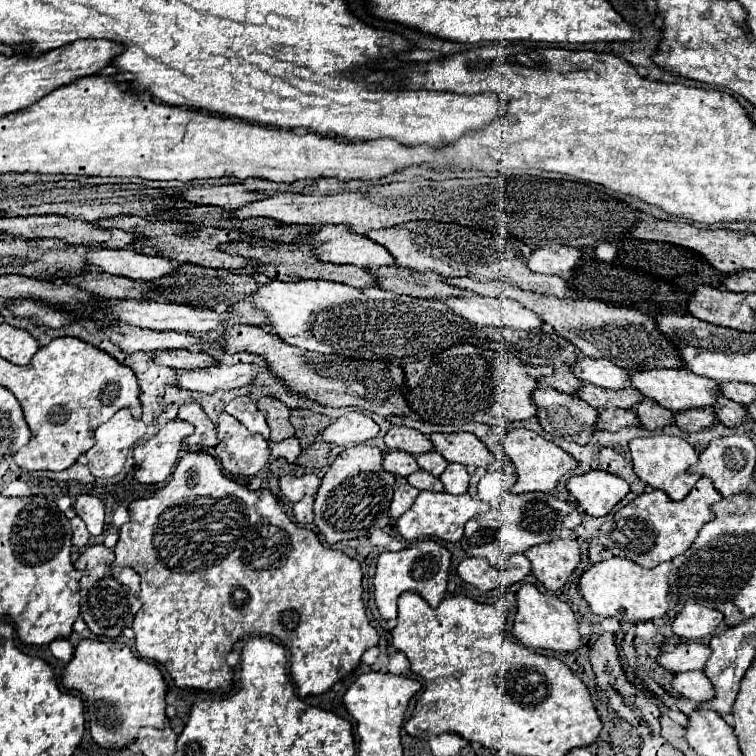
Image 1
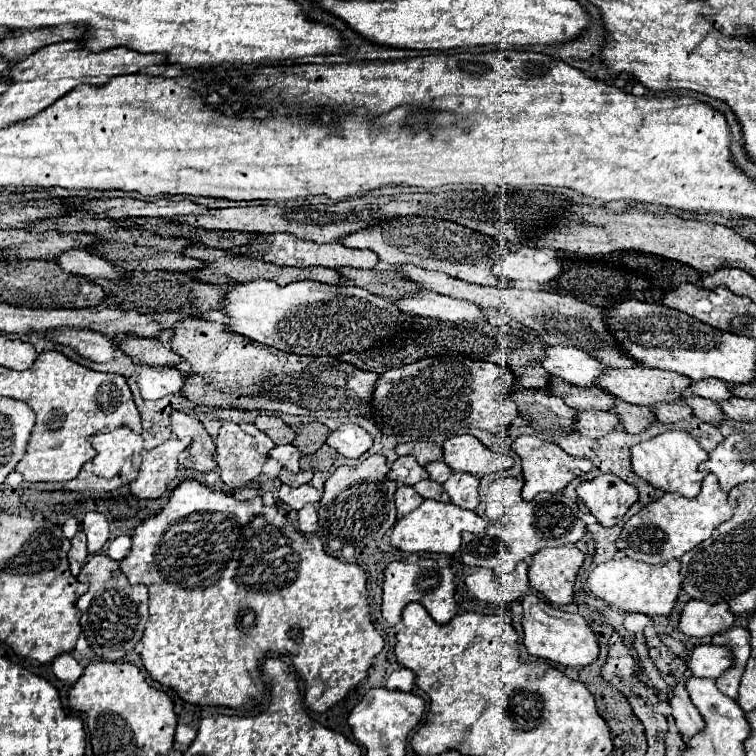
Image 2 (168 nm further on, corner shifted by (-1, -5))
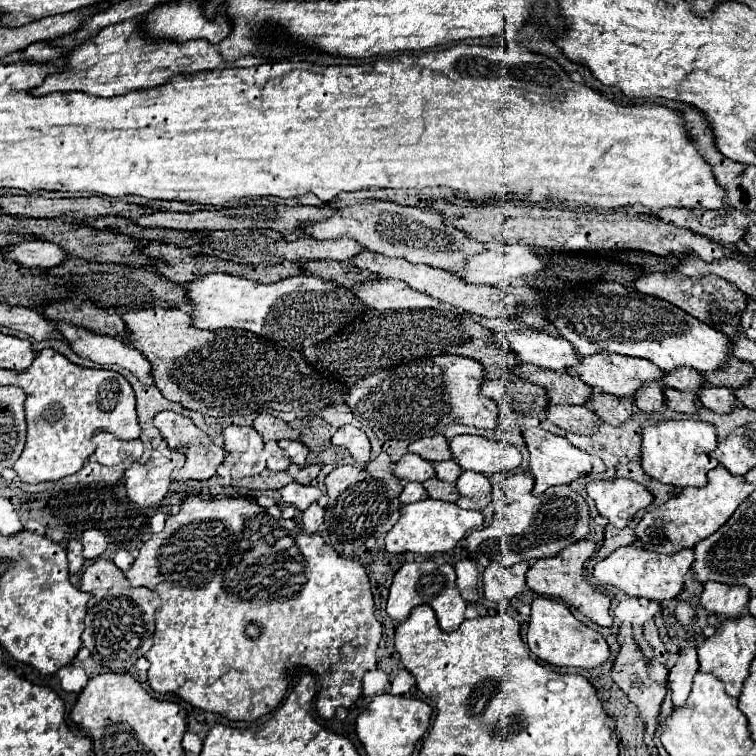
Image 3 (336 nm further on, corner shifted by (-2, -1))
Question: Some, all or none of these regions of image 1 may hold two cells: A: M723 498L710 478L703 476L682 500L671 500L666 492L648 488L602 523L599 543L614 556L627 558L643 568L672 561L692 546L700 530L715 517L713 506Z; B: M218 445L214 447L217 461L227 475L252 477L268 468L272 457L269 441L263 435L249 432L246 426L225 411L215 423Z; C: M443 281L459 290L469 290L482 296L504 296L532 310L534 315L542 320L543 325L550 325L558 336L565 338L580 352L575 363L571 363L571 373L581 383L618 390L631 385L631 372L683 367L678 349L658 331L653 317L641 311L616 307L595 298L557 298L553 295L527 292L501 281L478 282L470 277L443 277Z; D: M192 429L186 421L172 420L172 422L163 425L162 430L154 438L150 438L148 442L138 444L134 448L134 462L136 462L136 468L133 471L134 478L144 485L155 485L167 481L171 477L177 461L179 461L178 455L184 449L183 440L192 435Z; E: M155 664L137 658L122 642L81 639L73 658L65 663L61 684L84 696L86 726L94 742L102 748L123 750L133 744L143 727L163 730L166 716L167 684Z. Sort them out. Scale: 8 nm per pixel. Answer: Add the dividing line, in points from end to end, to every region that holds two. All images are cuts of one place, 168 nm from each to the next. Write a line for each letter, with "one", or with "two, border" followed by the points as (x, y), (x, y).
A: one
B: one
C: two, border (580, 353), (590, 357), (604, 357), (630, 372)
D: one
E: one

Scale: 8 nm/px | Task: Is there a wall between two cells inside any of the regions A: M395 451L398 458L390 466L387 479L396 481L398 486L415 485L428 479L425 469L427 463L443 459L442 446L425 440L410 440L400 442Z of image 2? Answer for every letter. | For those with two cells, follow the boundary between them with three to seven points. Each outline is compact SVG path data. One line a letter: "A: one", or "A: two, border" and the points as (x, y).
A: two, border (398, 456), (411, 455), (424, 466)

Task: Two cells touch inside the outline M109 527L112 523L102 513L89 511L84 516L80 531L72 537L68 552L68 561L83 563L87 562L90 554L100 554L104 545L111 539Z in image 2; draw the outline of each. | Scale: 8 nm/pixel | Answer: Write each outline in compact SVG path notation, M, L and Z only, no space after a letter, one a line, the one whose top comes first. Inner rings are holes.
M89 511L84 516L80 528L86 536L86 547L89 554L100 554L104 549L104 545L112 537L112 534L109 535L109 527L112 527L112 523L108 522L102 513Z
M83 530L77 531L77 533L71 539L71 546L68 552L68 561L83 563L87 562L89 557L89 551L86 547L86 536Z

